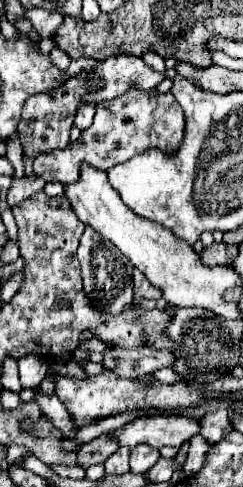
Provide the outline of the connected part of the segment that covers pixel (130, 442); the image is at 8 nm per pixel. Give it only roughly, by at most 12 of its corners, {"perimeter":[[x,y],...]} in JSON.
{"perimeter":[[186,416],[136,418],[106,432],[118,446],[174,446],[198,434]]}

